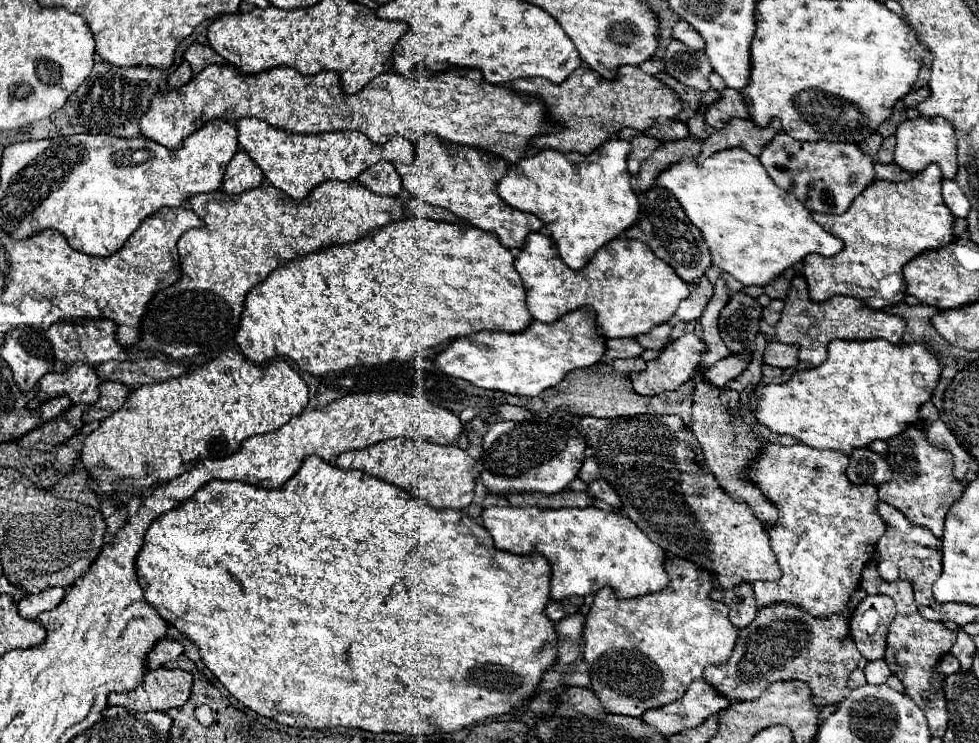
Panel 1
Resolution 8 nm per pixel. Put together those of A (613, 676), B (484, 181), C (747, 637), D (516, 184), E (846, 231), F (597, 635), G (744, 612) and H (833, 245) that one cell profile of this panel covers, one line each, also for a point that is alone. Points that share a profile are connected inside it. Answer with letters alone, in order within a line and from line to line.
A F
B
C
D
E
G
H

